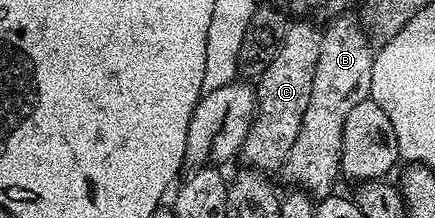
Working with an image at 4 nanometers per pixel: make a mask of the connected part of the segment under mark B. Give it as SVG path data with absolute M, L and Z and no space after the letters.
M349 16L333 17L326 23L325 29L322 31L323 39L321 40L321 56L317 56L317 69L313 72L313 92L309 92L309 104L305 107L305 116L301 120L301 132L297 132L297 141L293 143L293 148L289 148L287 153L287 160L281 167L281 174L284 174L292 183L292 187L298 188L304 194L311 195L312 199L318 200L320 198L332 197L335 186L335 181L340 181L341 171L339 165L341 164L341 140L345 132L345 116L349 116L349 112L353 112L353 108L357 108L357 104L368 101L371 97L371 81L373 80L373 64L375 63L376 51L373 49L371 42L367 38L367 31L363 29L360 19L347 18Z

